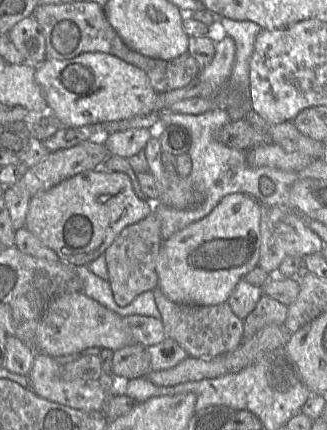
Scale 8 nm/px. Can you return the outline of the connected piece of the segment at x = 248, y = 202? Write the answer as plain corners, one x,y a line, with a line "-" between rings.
245,193
225,196
206,217
162,243
156,263
159,287
173,302
217,305
228,301
239,281
259,263
261,204

